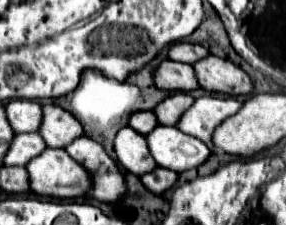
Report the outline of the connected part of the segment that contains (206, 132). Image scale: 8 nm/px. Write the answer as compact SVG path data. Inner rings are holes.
M203 95L195 99L195 103L181 115L175 127L187 135L193 135L205 141L207 147L211 147L213 127L217 127L217 123L233 115L239 107L241 107L241 101L237 101L235 97Z

